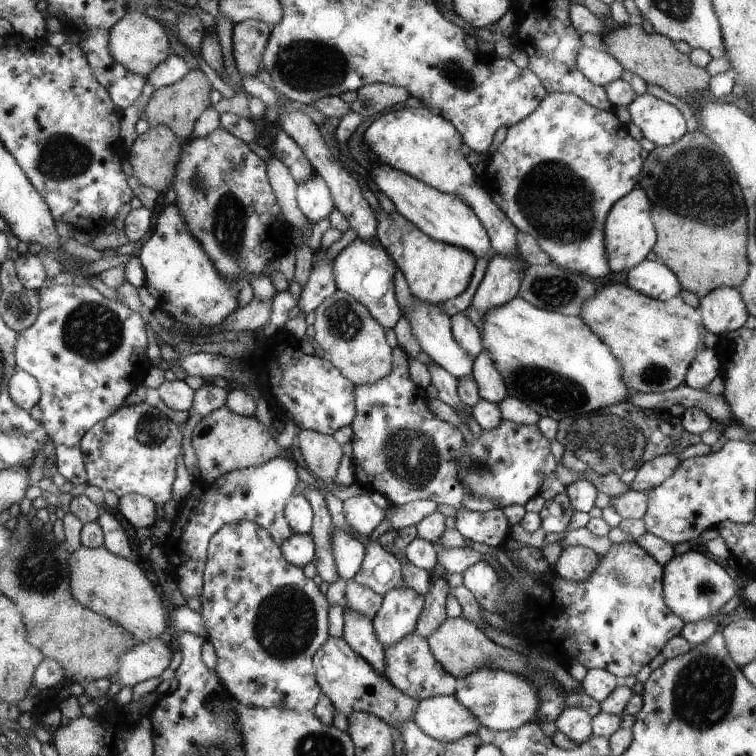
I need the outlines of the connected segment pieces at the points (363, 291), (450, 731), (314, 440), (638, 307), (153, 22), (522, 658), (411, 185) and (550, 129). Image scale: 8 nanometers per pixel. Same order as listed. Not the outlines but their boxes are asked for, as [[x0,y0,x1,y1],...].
[[334,238,403,329],[414,695,482,743],[297,430,342,481],[578,284,712,393],[108,10,171,77],[427,617,530,680],[370,161,496,260],[487,93,643,278]]

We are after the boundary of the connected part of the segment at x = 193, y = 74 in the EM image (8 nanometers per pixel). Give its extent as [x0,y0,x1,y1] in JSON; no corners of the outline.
[143,68,210,141]

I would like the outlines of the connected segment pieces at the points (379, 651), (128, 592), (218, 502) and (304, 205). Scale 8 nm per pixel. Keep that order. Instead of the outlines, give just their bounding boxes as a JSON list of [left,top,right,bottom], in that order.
[[343,606,387,678],[70,545,168,643],[165,456,299,599],[295,172,336,224]]

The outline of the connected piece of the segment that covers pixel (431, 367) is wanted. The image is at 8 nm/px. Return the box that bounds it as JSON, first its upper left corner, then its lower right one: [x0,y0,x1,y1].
[427,360,472,426]

